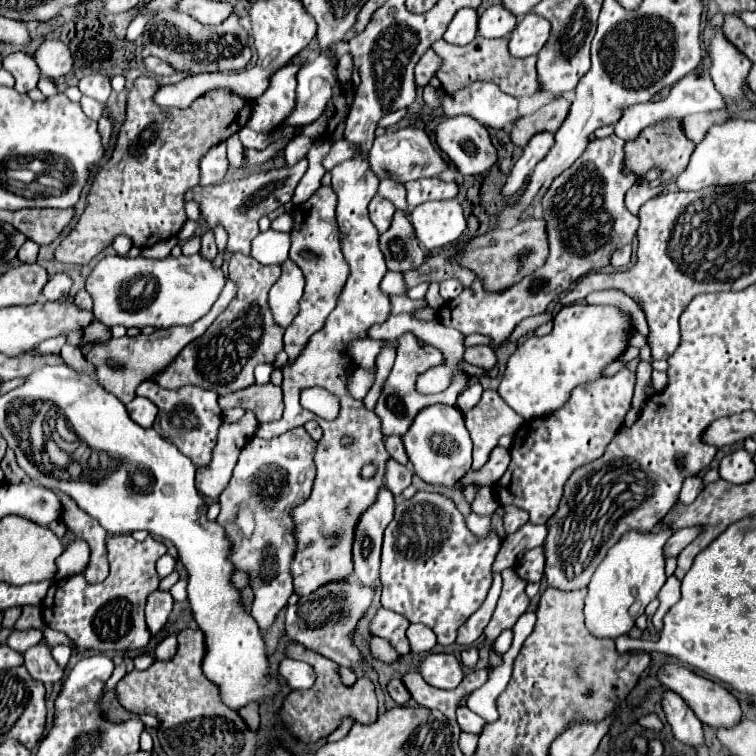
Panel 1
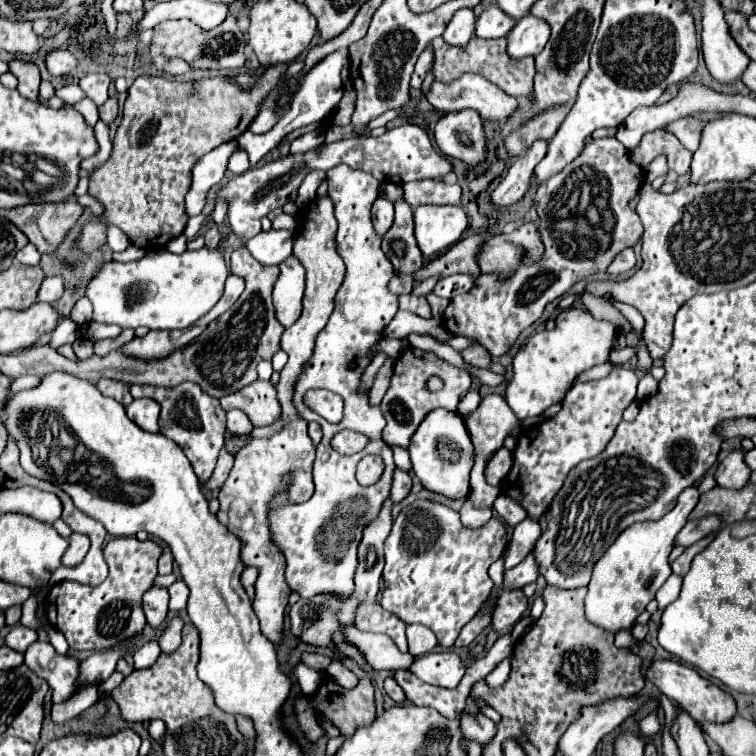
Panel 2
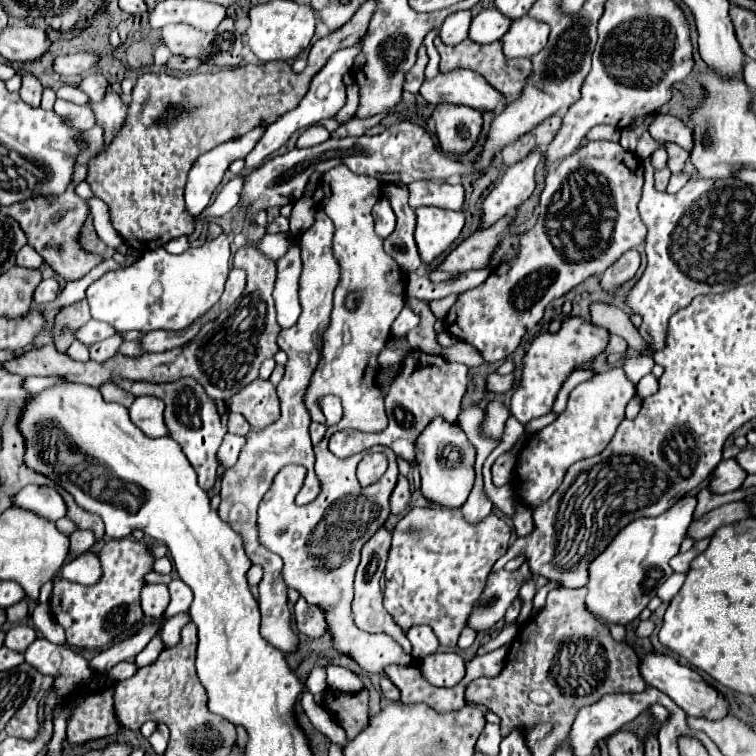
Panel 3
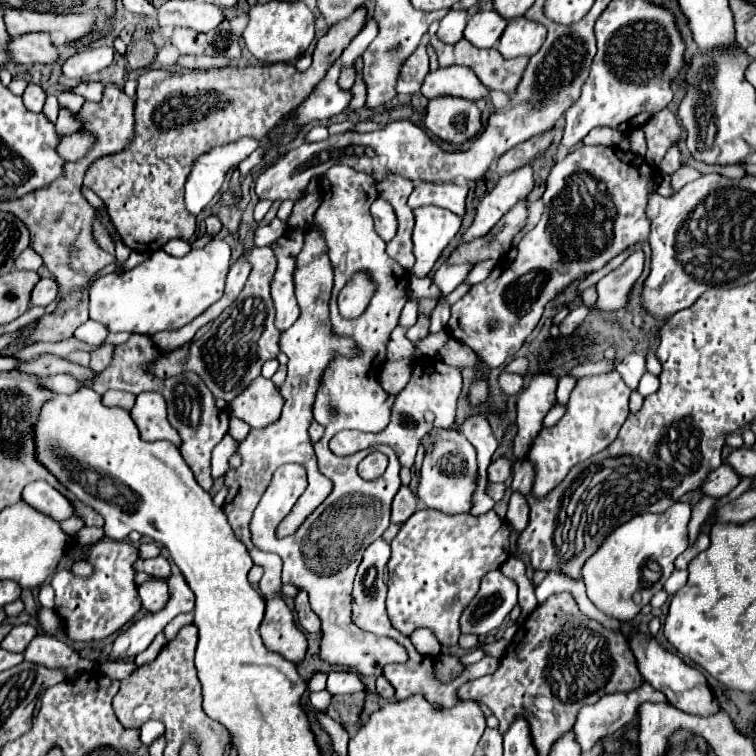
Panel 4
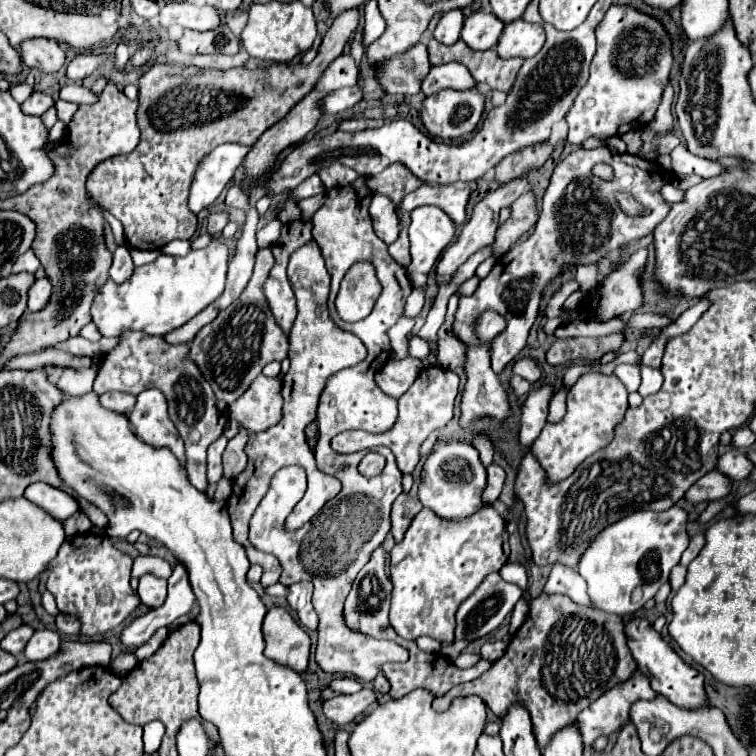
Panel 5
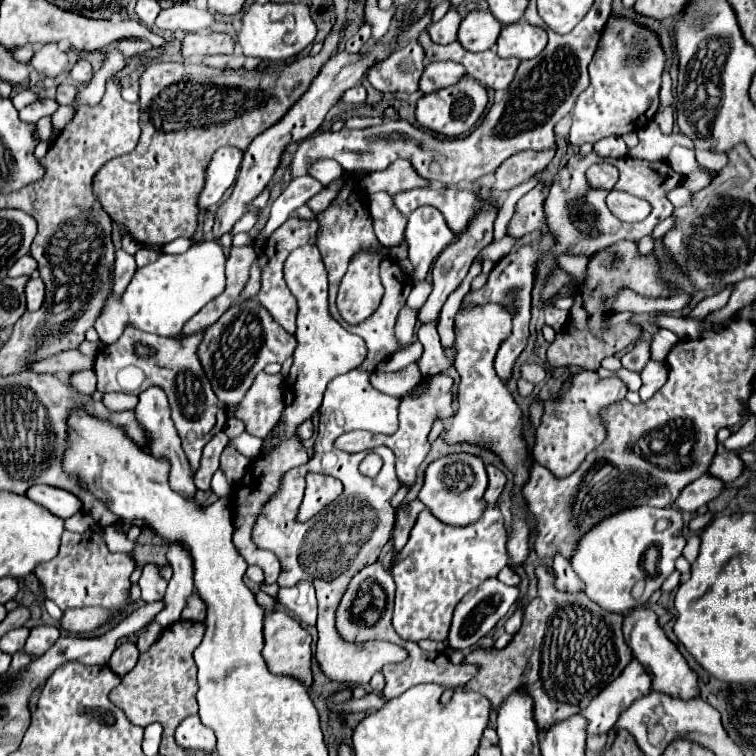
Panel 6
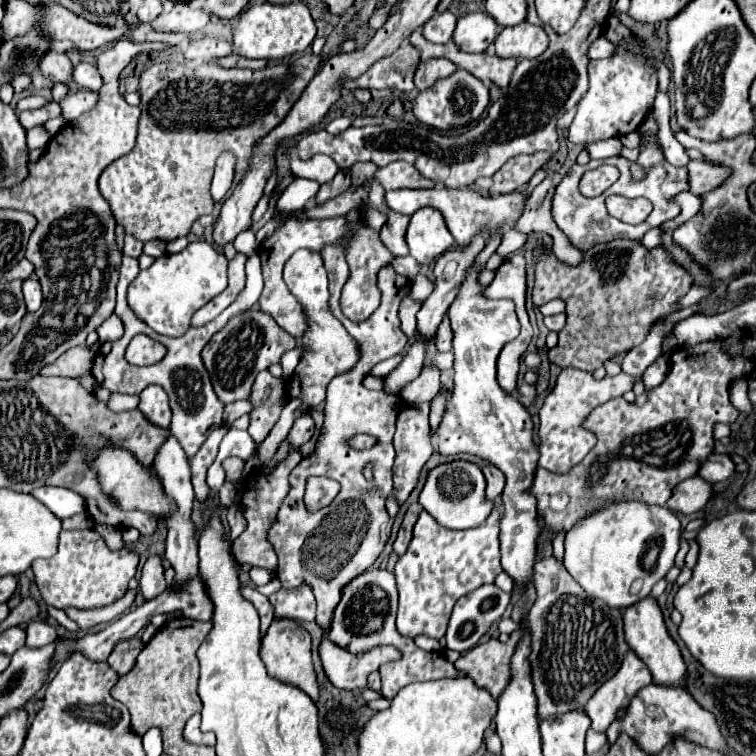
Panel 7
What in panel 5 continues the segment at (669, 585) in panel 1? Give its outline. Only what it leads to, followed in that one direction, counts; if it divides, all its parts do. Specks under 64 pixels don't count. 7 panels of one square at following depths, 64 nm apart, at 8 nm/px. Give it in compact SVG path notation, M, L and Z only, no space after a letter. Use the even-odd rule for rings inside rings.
M682 564L674 566L674 570L672 570L672 574L670 574L672 590L678 590L678 588L684 584L684 580L686 580L686 566L682 566Z

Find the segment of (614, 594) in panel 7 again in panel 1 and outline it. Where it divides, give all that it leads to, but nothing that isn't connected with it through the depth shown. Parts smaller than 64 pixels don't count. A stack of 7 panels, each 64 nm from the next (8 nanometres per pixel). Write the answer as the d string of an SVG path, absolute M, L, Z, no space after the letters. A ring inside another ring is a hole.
M700 476L688 478L688 480L686 480L686 486L684 486L682 492L680 492L680 504L682 504L682 506L692 504L692 502L696 500L696 496L700 494L702 488L704 488L704 484L702 484L702 478L700 478ZM658 524L652 532L626 532L598 564L584 600L584 616L588 630L598 638L618 638L634 628L636 620L646 606L656 598L666 582L664 570L664 544L672 536L670 524ZM639 601L641 608L636 617L629 613L630 606Z

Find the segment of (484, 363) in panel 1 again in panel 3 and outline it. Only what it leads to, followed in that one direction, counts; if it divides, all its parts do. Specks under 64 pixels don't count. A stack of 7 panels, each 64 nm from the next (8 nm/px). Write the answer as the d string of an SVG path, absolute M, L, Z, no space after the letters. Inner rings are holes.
M456 342L454 346L444 348L440 352L440 356L446 358L446 360L452 360L452 362L458 362L458 364L466 364L468 368L470 366L480 366L484 362L482 356L470 344L464 344L464 342Z

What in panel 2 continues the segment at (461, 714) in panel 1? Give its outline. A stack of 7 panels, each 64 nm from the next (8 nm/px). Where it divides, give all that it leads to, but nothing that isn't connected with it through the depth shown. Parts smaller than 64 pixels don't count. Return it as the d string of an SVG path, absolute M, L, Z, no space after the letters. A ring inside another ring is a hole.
M470 710L462 714L462 730L464 730L464 736L468 736L470 740L476 740L482 748L484 744L492 742L492 736L496 736L496 724L484 714L470 712Z

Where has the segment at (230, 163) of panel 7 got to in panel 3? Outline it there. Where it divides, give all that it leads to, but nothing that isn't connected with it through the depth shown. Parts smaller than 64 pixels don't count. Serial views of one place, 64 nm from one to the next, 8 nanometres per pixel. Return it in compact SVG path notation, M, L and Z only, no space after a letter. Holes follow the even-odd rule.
M262 126L254 128L252 132L244 134L242 138L236 138L228 144L220 144L196 160L196 164L192 166L192 170L188 174L186 192L184 192L184 198L188 202L186 210L192 216L198 216L210 204L210 198L212 198L214 190L220 186L222 176L228 170L230 162L246 158L262 134L264 134Z

